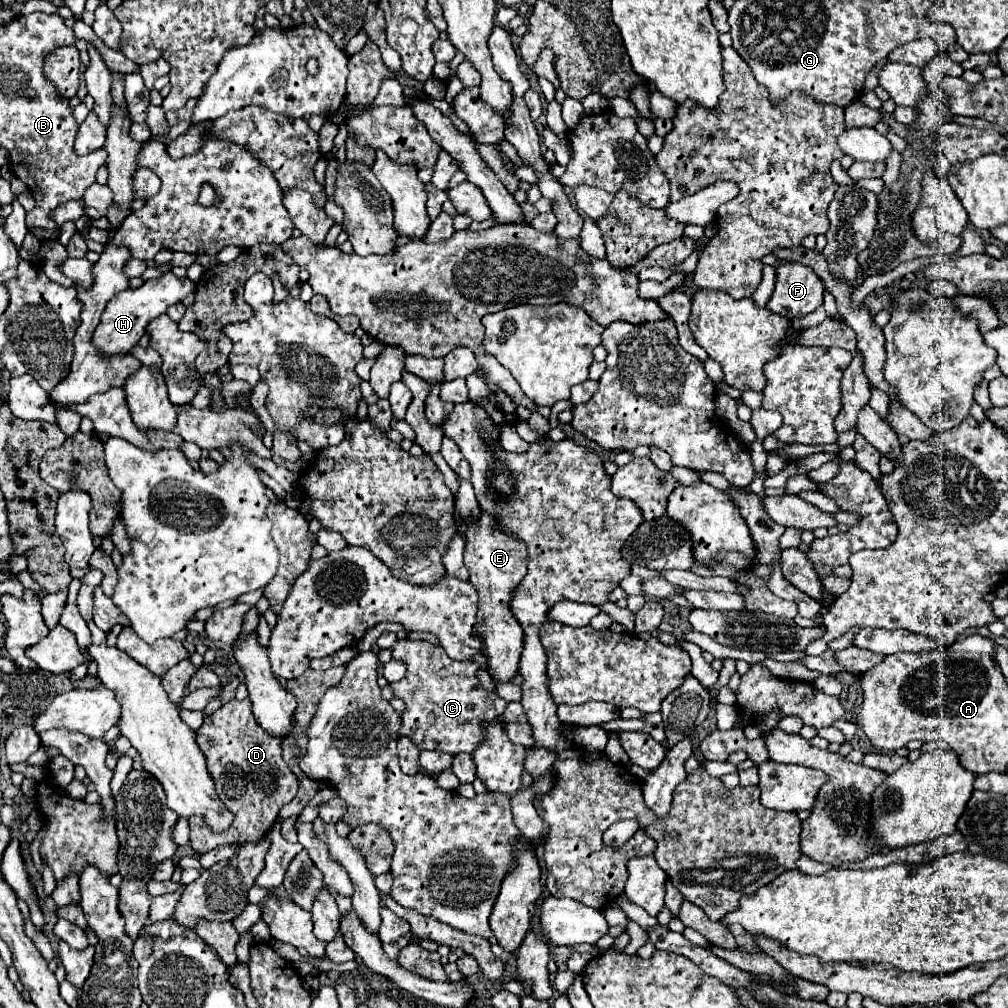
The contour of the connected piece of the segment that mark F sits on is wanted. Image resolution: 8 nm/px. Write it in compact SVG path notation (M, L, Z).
M781 263L777 267L775 291L767 307L785 317L805 317L823 305L823 283L813 269L801 263Z

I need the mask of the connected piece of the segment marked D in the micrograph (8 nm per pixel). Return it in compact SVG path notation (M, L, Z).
M249 699L227 701L211 717L205 717L197 731L197 743L207 757L207 767L213 775L217 795L235 813L233 825L221 835L209 835L209 827L201 819L189 819L191 847L197 853L207 853L229 843L259 841L275 823L279 809L289 803L299 787L299 779L289 771L281 757L281 737L263 731L251 711Z

